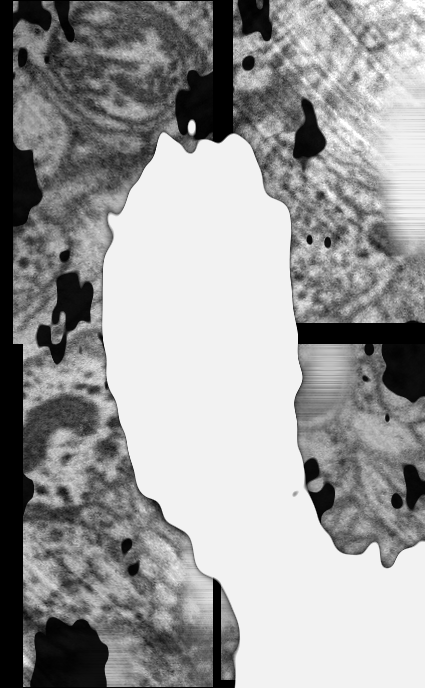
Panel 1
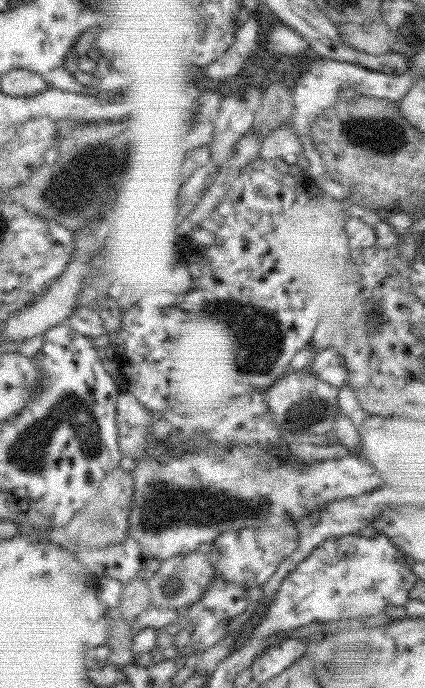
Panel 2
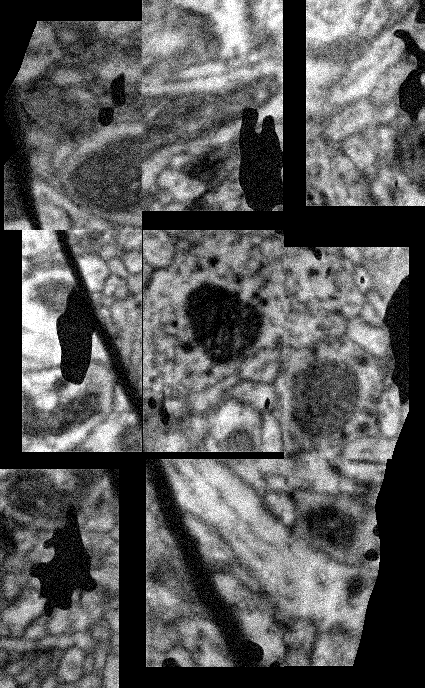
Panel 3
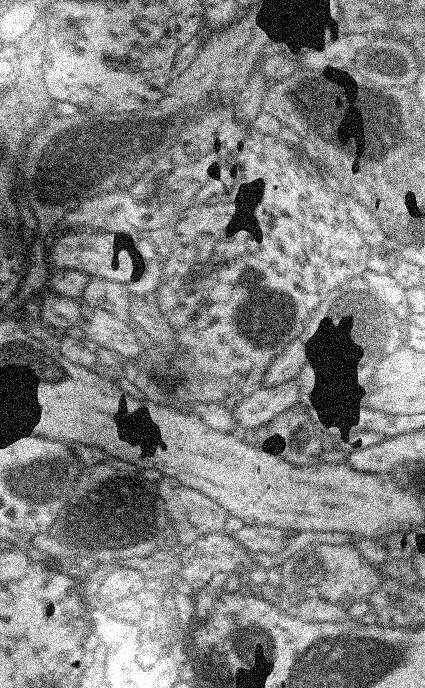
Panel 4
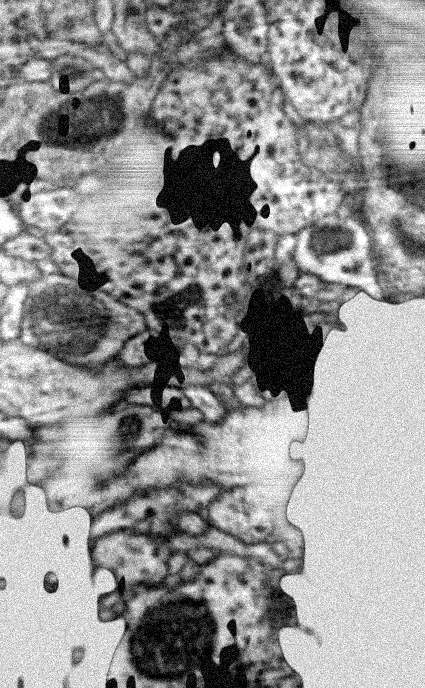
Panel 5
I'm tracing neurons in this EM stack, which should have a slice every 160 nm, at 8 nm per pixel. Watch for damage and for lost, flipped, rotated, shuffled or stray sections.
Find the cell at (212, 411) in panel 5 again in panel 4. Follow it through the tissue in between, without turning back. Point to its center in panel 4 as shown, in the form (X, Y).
(263, 408)

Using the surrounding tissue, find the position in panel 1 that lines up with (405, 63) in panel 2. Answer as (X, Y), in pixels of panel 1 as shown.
(383, 12)

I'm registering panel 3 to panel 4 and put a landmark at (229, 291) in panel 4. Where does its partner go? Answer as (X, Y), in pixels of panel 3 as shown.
(208, 290)

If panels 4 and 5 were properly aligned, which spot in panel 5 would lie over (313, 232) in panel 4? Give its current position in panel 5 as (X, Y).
(120, 248)

